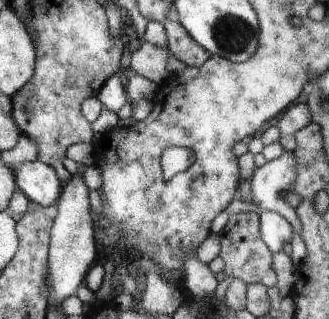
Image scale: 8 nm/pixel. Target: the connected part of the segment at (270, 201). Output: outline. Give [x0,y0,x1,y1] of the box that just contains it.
[250,152,302,236]

